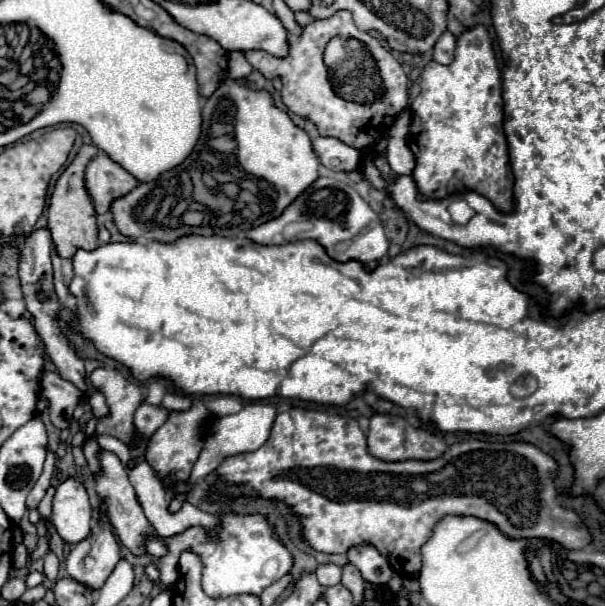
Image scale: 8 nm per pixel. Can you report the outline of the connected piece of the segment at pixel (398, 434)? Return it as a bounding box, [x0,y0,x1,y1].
[367,413,447,461]

